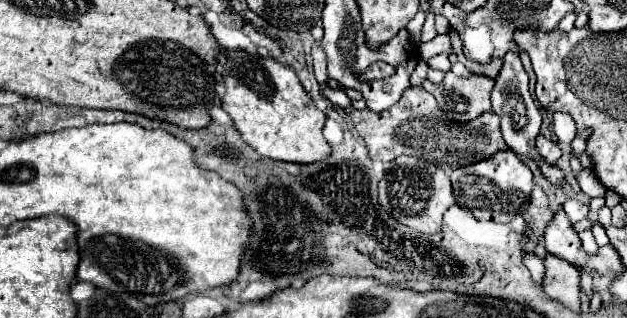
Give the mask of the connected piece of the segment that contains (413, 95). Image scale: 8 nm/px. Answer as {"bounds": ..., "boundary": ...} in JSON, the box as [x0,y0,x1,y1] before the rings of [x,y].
{"bounds":[347,86,507,174],"boundary":[[[415,86],[403,92],[401,100],[375,114],[371,110],[355,110],[349,106],[347,114],[351,116],[357,132],[363,134],[375,134],[375,138],[363,138],[369,148],[369,156],[373,160],[381,162],[391,162],[401,154],[407,156],[417,156],[433,162],[435,166],[447,170],[447,174],[459,166],[467,166],[471,162],[479,162],[483,158],[489,158],[491,154],[497,154],[499,150],[507,150],[507,144],[503,142],[503,136],[499,132],[499,118],[493,112],[481,114],[479,118],[467,122],[467,124],[457,124],[447,120],[433,94],[429,94],[423,86]]]}

